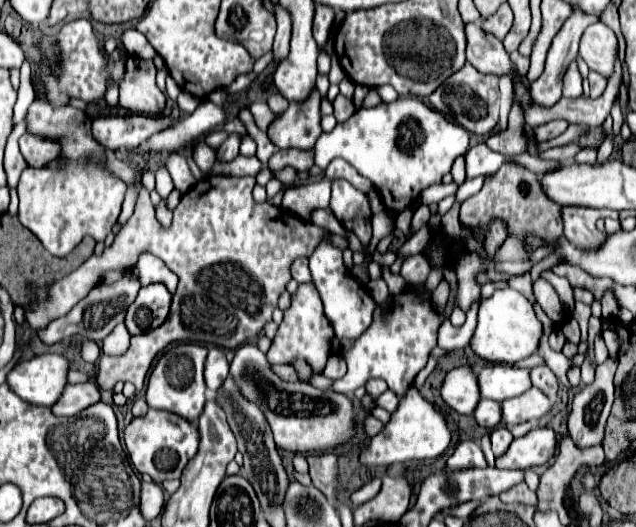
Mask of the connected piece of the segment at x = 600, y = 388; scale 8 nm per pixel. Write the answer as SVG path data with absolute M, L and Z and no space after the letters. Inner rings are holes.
M612 357L606 359L604 363L598 363L596 365L596 379L590 385L584 385L582 391L576 393L572 399L572 411L568 417L568 431L578 447L590 447L590 445L602 443L606 419L610 415L610 407L614 401L614 385L612 385L614 371L616 371L616 359L612 359Z

